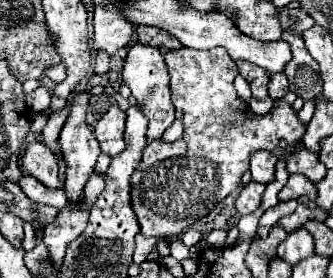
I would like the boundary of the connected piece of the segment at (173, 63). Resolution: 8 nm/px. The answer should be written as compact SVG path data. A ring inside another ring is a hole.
M215 47L215 49L209 49L209 51L195 51L195 49L177 49L177 51L169 51L165 55L165 65L167 65L167 71L169 71L169 77L171 77L171 101L175 105L175 109L183 115L183 127L185 127L185 133L181 139L173 141L173 143L167 143L167 141L151 141L145 145L145 151L143 151L143 157L141 157L141 163L137 167L137 171L131 175L131 207L139 219L139 227L141 227L141 235L145 237L179 237L189 225L193 225L195 221L199 221L201 217L205 217L217 203L221 203L229 193L233 193L237 189L237 185L241 183L241 177L245 171L249 171L249 157L253 151L259 151L259 149L265 149L265 151L275 151L279 147L281 141L287 141L287 143L295 143L303 137L305 133L305 123L301 123L299 115L293 111L293 105L277 99L271 107L271 111L267 111L265 115L255 115L247 101L243 101L235 87L233 87L233 79L239 75L237 73L237 65L235 61L229 57L229 53L223 49L223 47Z

